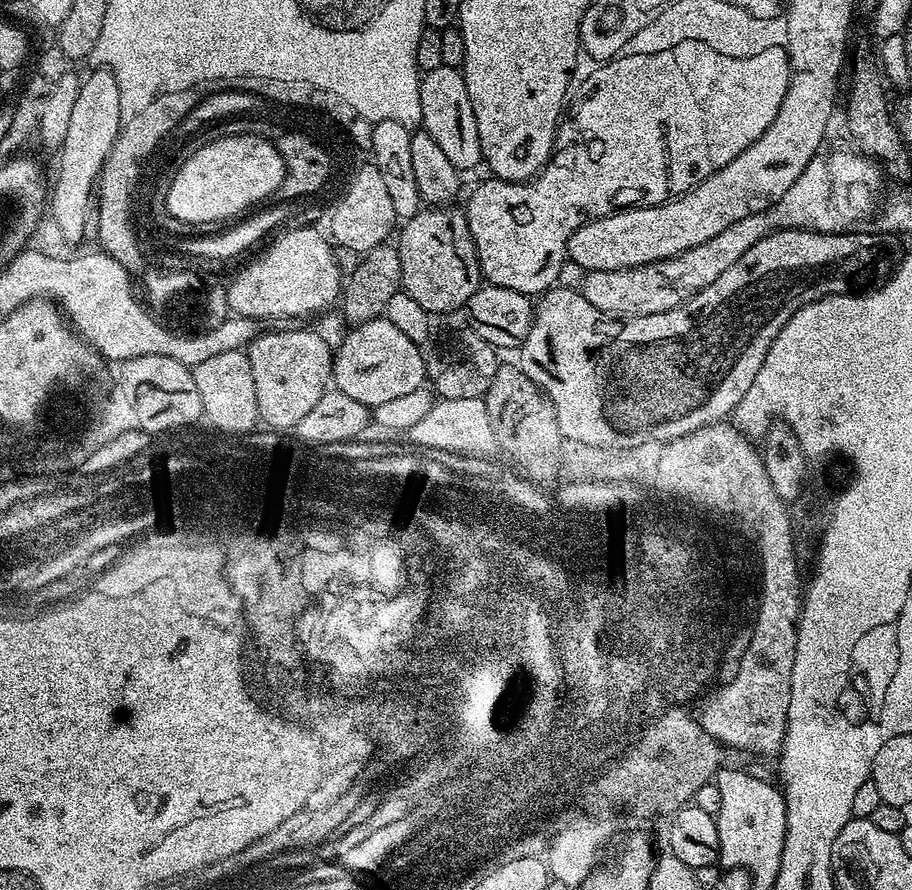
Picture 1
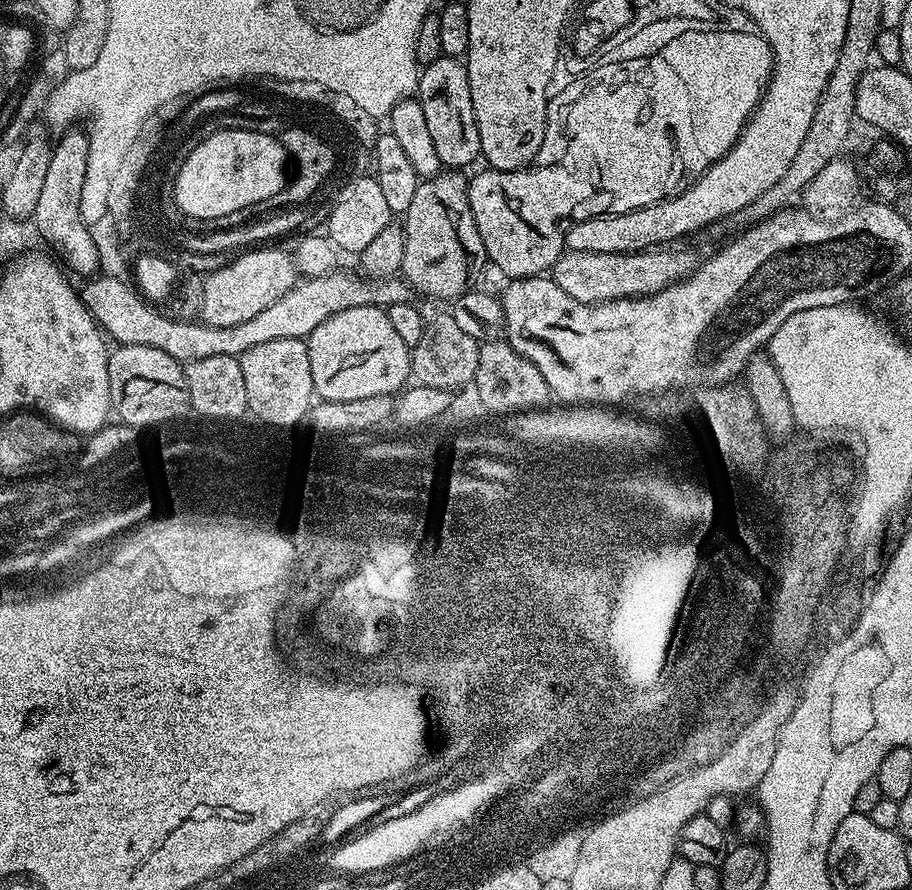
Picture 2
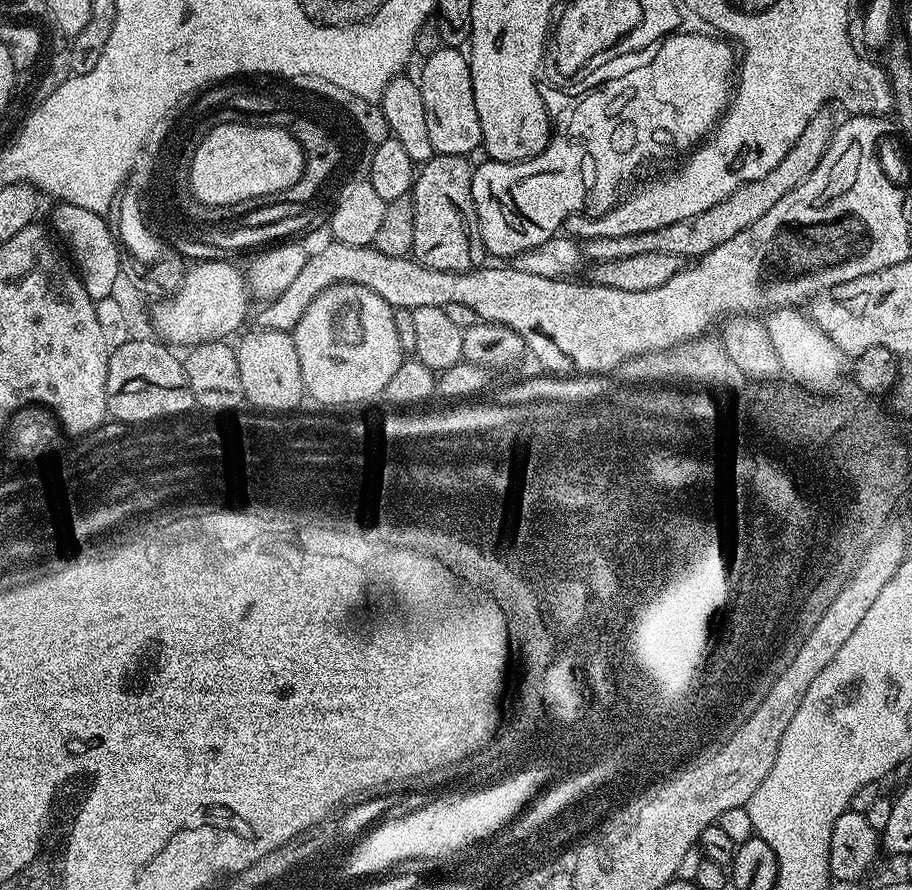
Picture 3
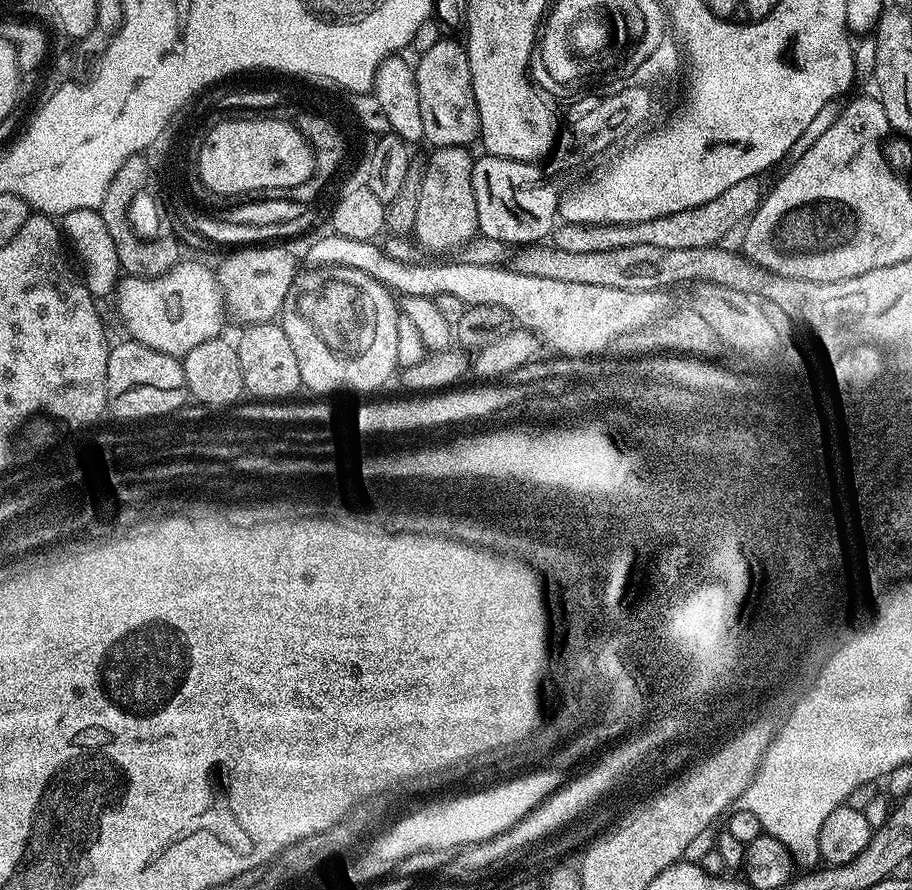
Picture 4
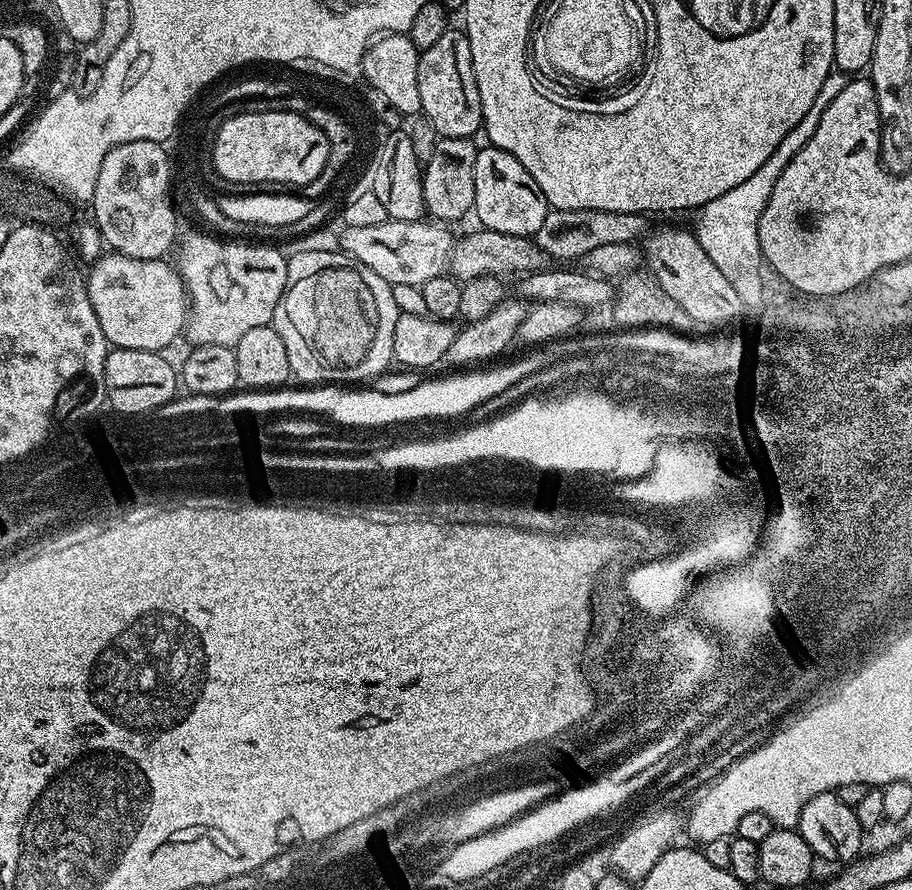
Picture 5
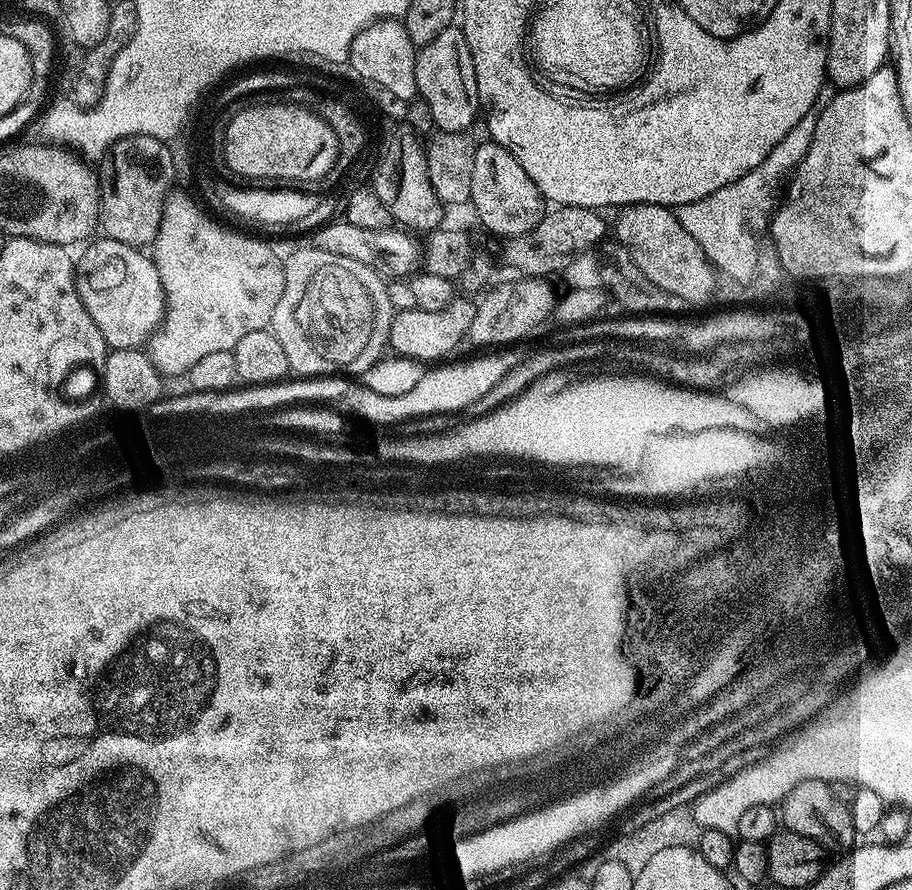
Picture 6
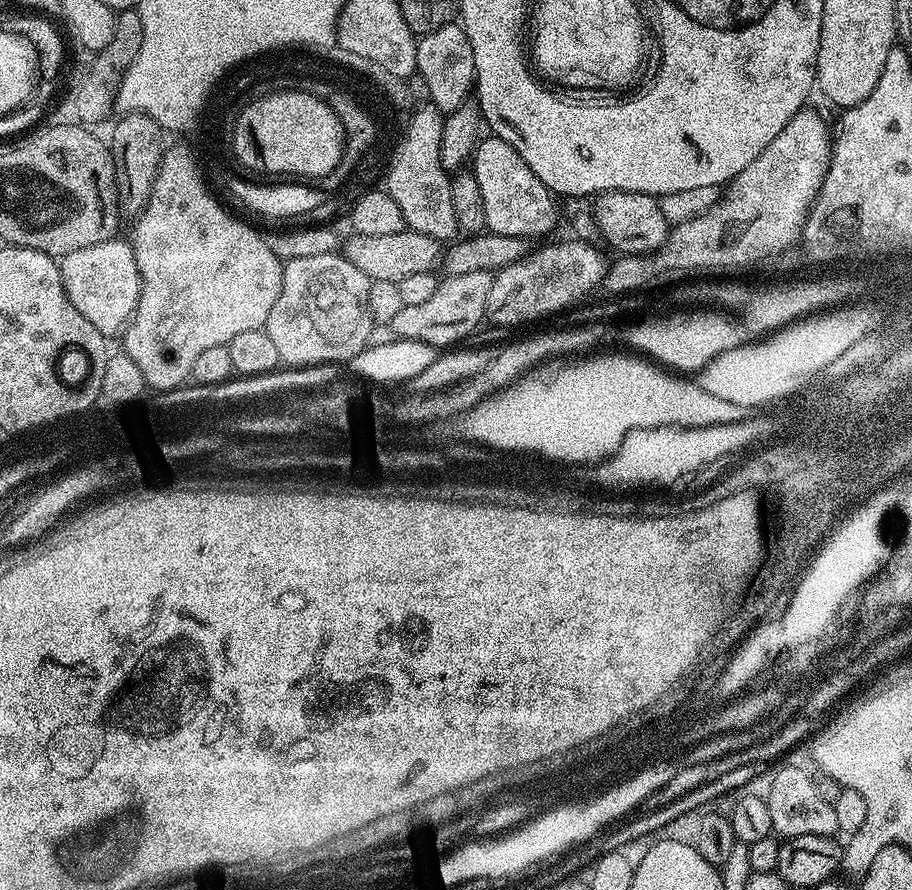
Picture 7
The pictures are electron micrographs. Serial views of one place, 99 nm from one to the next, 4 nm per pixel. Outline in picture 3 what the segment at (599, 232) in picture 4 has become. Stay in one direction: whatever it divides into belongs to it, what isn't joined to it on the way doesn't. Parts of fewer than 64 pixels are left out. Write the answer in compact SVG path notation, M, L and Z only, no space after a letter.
M821 110L818 114L814 114L814 118L810 118L806 130L802 130L802 134L798 137L798 142L794 142L786 158L782 158L782 162L778 162L778 166L774 166L770 174L738 186L738 190L734 190L734 194L718 202L718 206L710 206L710 210L694 214L694 218L686 218L682 222L670 222L670 226L662 226L660 230L646 230L642 234L626 234L620 238L605 236L590 238L583 241L583 255L587 259L589 256L592 262L599 262L614 258L632 258L634 254L674 254L680 257L681 261L695 262L700 257L718 250L722 242L730 242L734 234L742 234L746 226L754 226L754 222L758 222L758 218L762 218L766 210L770 210L783 195L802 183L812 173L814 166L822 162L822 154L826 154L830 146L833 131L834 119L832 120L828 110Z

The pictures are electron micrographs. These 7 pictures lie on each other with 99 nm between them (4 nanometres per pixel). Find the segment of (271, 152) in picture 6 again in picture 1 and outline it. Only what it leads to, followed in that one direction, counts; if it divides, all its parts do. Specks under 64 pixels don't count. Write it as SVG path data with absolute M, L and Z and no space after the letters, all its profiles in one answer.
M225 134L193 161L186 162L185 167L177 170L169 186L168 210L180 224L214 222L219 225L223 220L231 221L263 205L267 196L275 197L278 186L282 186L283 177L282 154L273 141L256 136Z

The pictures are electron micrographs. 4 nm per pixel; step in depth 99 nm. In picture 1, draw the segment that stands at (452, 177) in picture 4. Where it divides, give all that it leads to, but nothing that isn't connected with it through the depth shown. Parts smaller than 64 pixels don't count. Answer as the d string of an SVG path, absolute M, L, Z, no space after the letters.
M421 207L420 212L403 221L399 229L402 291L430 314L463 309L482 284L476 243L470 234L465 209L456 207Z

